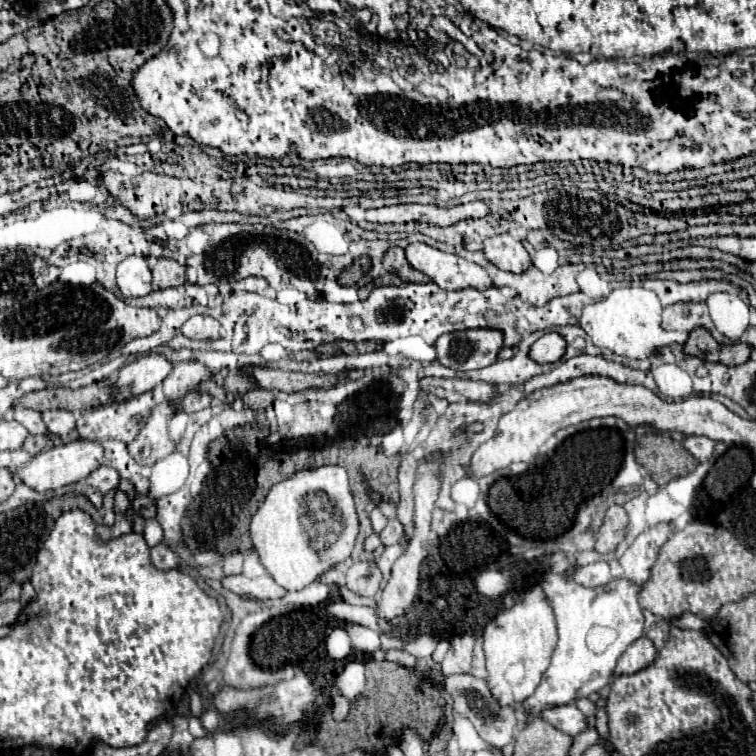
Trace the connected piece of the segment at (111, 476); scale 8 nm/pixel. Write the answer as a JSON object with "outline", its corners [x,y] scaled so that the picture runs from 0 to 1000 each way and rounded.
{"outline":[[[130,618],[130,623],[119,626],[114,631],[114,639],[127,644],[130,649],[135,652],[143,652],[143,649],[156,649],[156,639],[159,639],[159,628],[156,623],[151,623],[148,618]]]}

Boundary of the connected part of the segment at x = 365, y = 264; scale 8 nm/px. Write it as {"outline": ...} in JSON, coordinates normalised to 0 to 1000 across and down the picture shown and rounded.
{"outline":[[[474,340],[463,353],[458,353],[458,356],[450,361],[447,374],[450,374],[450,377],[468,377],[487,356],[489,356],[489,343],[487,343],[487,340]]]}

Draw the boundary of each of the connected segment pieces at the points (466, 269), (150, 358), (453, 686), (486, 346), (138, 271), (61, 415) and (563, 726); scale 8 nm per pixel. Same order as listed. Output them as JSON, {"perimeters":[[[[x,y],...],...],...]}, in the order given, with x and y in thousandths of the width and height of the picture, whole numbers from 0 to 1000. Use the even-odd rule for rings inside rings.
{"perimeters":[[[[542,321],[537,329],[540,348],[563,361],[574,374],[579,374],[585,382],[643,382],[651,377],[651,369],[646,361],[614,340],[585,335],[563,321]]],[[[193,467],[183,472],[175,480],[167,480],[156,491],[156,501],[151,507],[153,515],[153,530],[161,530],[172,522],[185,522],[190,517],[198,517],[201,512],[212,509],[228,491],[228,480],[220,475],[220,470],[212,467]]],[[[593,893],[587,898],[587,909],[598,919],[603,940],[616,946],[627,956],[630,967],[635,970],[635,975],[643,983],[648,983],[651,988],[667,991],[669,985],[675,985],[680,980],[683,948],[677,943],[677,935],[659,935],[659,927],[648,919],[648,911],[640,898],[632,898],[627,893]]],[[[616,435],[579,446],[579,478],[598,488],[640,488],[656,480],[667,459],[667,440],[661,435]]],[[[180,337],[167,340],[153,356],[153,369],[164,393],[188,393],[201,385],[198,377],[201,366],[193,340],[180,340]]],[[[63,541],[56,546],[56,554],[71,575],[87,575],[98,567],[98,546],[87,541]]],[[[759,930],[725,935],[717,940],[717,951],[733,959],[738,967],[746,967],[757,975],[775,964],[775,948],[767,943],[767,938]]]]}

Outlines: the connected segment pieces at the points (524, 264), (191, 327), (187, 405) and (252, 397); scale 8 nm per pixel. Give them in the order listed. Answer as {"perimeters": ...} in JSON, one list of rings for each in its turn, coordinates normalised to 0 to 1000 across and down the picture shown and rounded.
{"perimeters":[[[[672,308],[646,313],[640,319],[640,337],[656,353],[677,361],[690,361],[701,351],[701,337],[693,329],[693,324]]],[[[257,417],[241,430],[241,443],[251,448],[286,448],[291,443],[291,427],[278,417]]],[[[251,517],[251,520],[246,520],[246,525],[241,528],[238,541],[241,541],[241,544],[249,544],[249,546],[254,546],[254,544],[265,544],[265,541],[275,538],[278,530],[280,530],[280,525],[278,525],[275,520]]],[[[339,512],[339,515],[328,517],[320,528],[323,528],[325,538],[333,538],[333,541],[352,541],[352,538],[360,536],[360,530],[362,530],[362,517]]]]}

